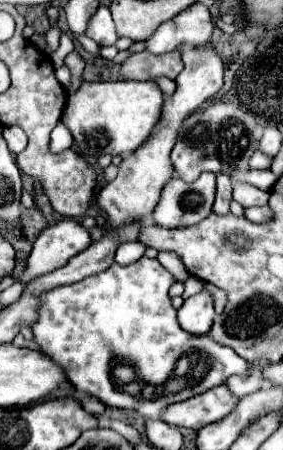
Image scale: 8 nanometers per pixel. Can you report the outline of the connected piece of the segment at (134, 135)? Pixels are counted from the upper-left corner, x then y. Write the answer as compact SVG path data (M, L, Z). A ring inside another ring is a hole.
M99 81L81 83L79 91L69 97L61 121L69 127L75 139L75 149L97 159L105 153L133 153L151 135L161 119L163 93L155 81Z

